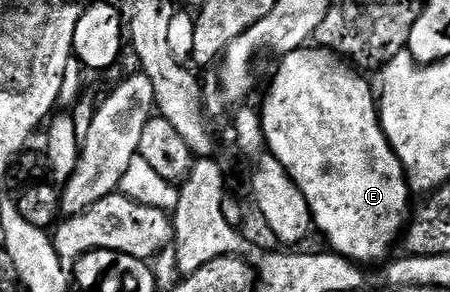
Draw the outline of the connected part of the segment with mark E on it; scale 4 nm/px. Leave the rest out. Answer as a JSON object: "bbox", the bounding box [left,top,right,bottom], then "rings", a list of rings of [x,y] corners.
{"bbox":[261,46,413,266],"rings":[[[304,46],[286,53],[280,60],[283,61],[280,62],[279,70],[271,82],[271,90],[268,92],[267,97],[264,98],[263,104],[261,103],[263,133],[267,138],[266,151],[270,155],[275,156],[277,162],[281,162],[281,166],[285,166],[285,170],[293,178],[293,182],[301,190],[301,194],[305,194],[305,202],[309,202],[309,210],[311,211],[314,227],[318,231],[319,228],[323,231],[324,238],[331,243],[328,244],[330,251],[338,252],[340,256],[354,260],[360,266],[375,264],[378,260],[383,259],[383,261],[386,261],[392,255],[392,253],[390,254],[391,247],[398,240],[400,243],[401,237],[404,235],[409,223],[409,217],[413,212],[413,203],[411,204],[413,193],[411,185],[407,182],[407,171],[403,169],[403,164],[397,158],[393,146],[389,146],[387,135],[379,121],[376,93],[374,91],[371,93],[371,84],[363,77],[366,75],[362,71],[352,67],[338,52],[331,52],[327,48]]]}

